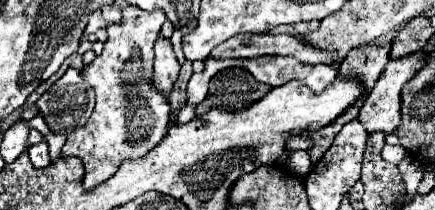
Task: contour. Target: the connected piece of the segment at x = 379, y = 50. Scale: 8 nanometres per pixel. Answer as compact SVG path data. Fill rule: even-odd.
M393 40L385 42L371 42L359 48L353 48L347 58L339 66L339 74L355 74L361 76L361 80L367 84L371 90L381 72L385 70L385 64L389 62L389 52L391 52Z

